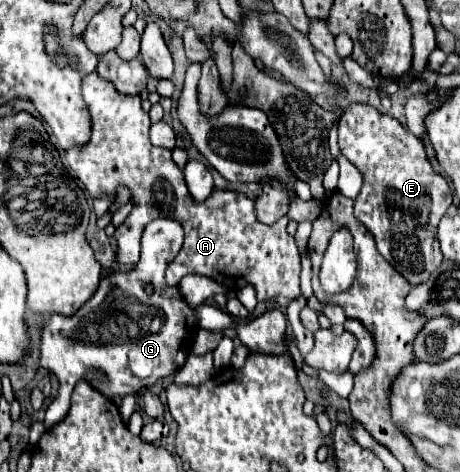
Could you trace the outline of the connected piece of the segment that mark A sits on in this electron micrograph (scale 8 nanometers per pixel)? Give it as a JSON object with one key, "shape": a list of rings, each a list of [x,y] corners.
{"shape":[[[97,73],[83,79],[83,99],[91,115],[91,139],[81,147],[71,147],[60,157],[68,173],[79,179],[93,199],[117,197],[117,189],[125,187],[131,193],[133,209],[127,219],[115,229],[117,261],[135,265],[139,261],[139,245],[143,229],[149,221],[175,217],[185,231],[185,243],[169,265],[167,283],[177,285],[189,273],[209,275],[227,289],[241,289],[247,283],[255,285],[257,299],[269,297],[287,303],[301,295],[299,291],[299,249],[287,233],[289,217],[281,217],[273,225],[265,225],[255,215],[255,203],[239,191],[213,191],[203,203],[193,201],[183,185],[183,173],[173,163],[171,151],[155,147],[149,141],[149,115],[141,107],[139,95],[123,95],[113,89],[111,81],[101,81]]]}

